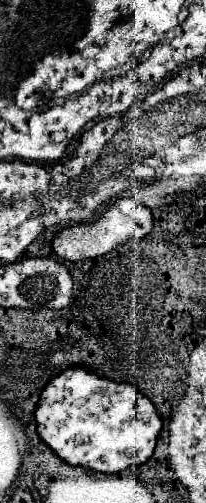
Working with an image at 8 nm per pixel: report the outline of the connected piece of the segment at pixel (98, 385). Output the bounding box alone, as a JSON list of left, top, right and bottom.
[36,368,162,472]

